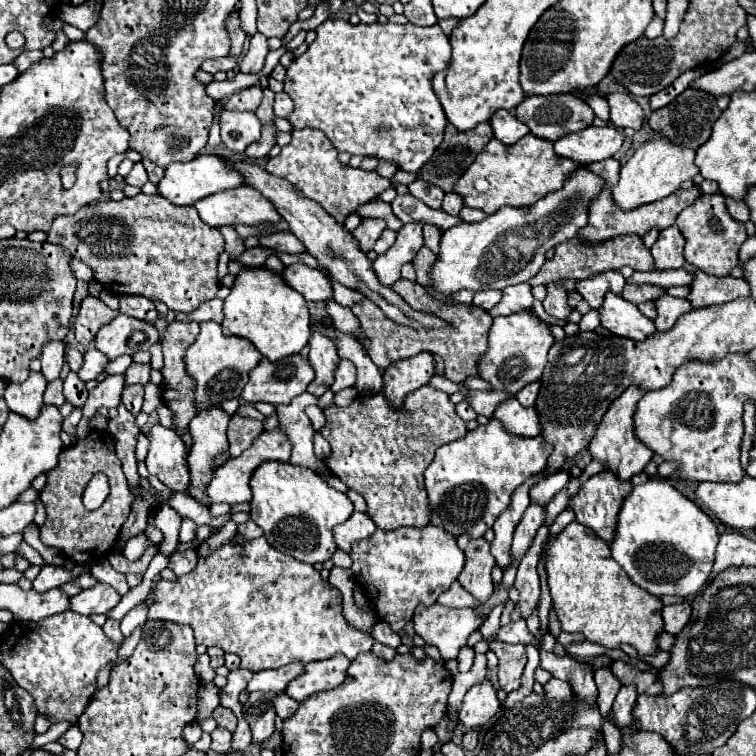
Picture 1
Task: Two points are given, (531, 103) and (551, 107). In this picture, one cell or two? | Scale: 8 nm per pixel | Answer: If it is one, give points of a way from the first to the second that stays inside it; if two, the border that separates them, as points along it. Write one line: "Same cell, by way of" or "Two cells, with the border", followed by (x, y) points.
Same cell, by way of (546, 103)

